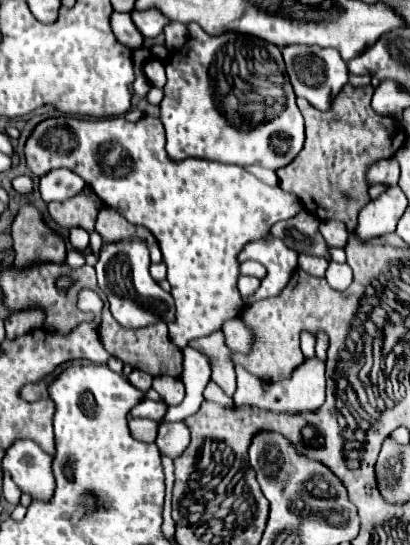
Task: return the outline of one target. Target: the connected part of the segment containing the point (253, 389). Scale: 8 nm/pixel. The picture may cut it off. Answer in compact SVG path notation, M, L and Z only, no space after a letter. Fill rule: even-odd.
M318 357L312 359L304 359L290 377L282 379L282 381L266 381L260 379L252 373L248 373L244 367L235 366L236 372L236 393L233 395L233 402L236 407L248 405L256 405L260 409L268 409L268 411L284 411L284 413L302 413L302 411L316 411L322 403L324 403L324 361Z

